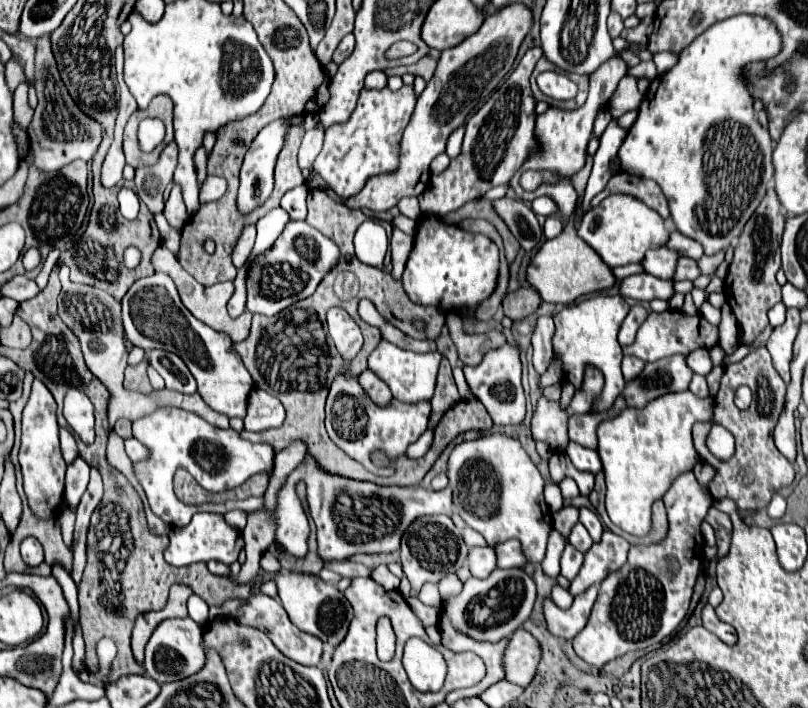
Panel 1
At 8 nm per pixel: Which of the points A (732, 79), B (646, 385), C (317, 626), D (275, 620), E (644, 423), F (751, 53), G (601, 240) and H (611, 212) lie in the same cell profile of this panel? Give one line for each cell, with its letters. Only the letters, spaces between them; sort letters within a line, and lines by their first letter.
A F
B
C
D
E
G H

